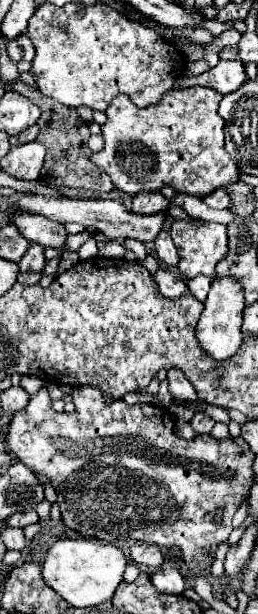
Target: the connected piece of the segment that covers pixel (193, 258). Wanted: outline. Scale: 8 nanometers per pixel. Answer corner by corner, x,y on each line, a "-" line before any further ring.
176,219
170,233
180,253
178,269
182,275
188,279
196,275
216,275
216,263
228,253
226,225

